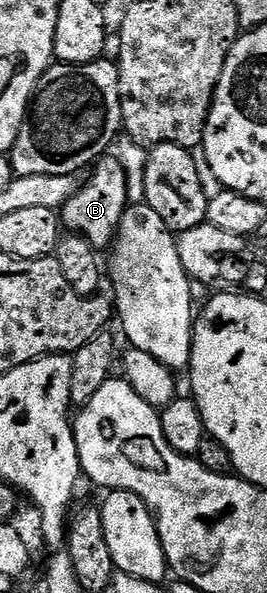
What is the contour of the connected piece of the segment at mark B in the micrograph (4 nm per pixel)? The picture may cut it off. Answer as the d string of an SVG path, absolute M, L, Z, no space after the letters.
M111 156L99 158L89 171L90 179L83 181L78 190L60 208L60 221L71 235L88 240L94 247L109 247L118 232L130 198L130 182L126 170Z

